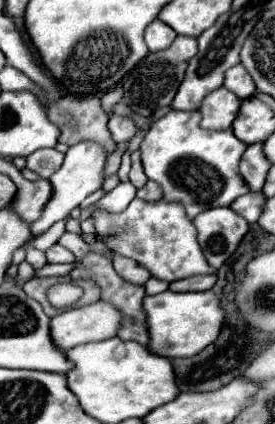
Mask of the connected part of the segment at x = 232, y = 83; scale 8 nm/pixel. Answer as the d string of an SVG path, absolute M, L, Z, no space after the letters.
M236 64L232 66L230 70L226 70L226 80L224 80L224 86L228 90L232 90L236 96L240 96L242 100L246 96L252 96L256 92L256 86L254 86L254 80L252 76L246 72L246 68L242 64Z

